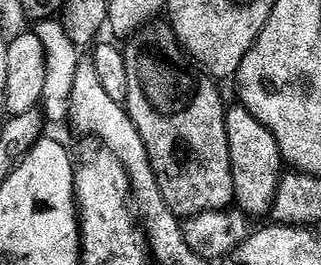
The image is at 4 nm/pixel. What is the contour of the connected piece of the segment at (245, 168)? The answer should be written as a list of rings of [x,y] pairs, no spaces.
[[[243,107],[229,108],[226,113],[226,135],[230,143],[230,167],[234,171],[235,208],[248,219],[267,218],[280,191],[280,180],[286,169],[284,157],[280,154],[278,139],[270,135],[254,115]]]

